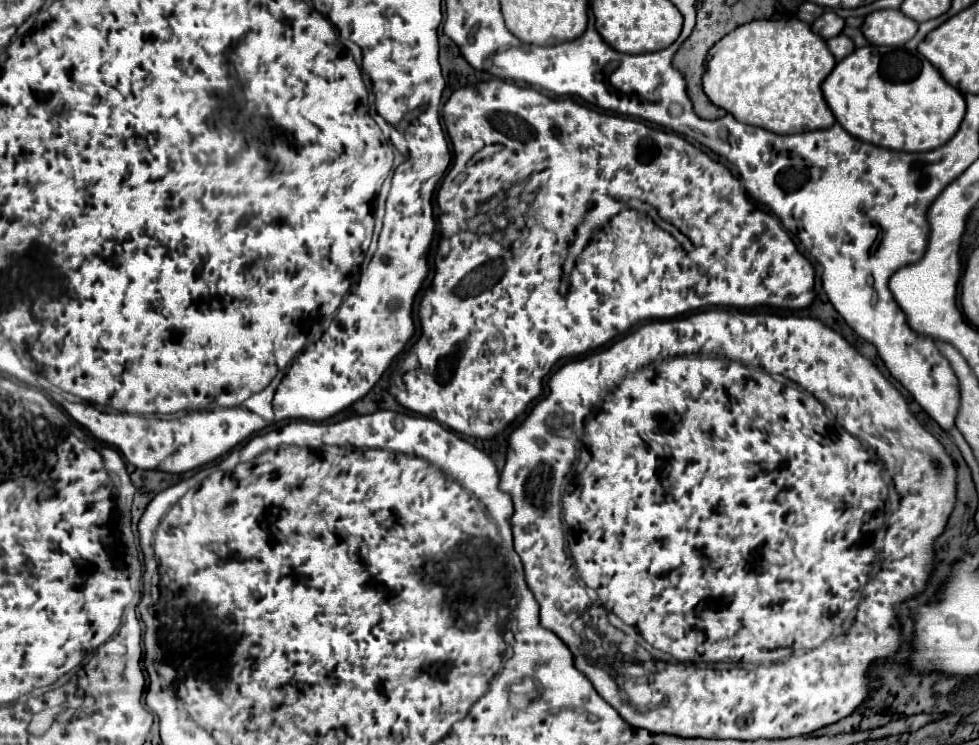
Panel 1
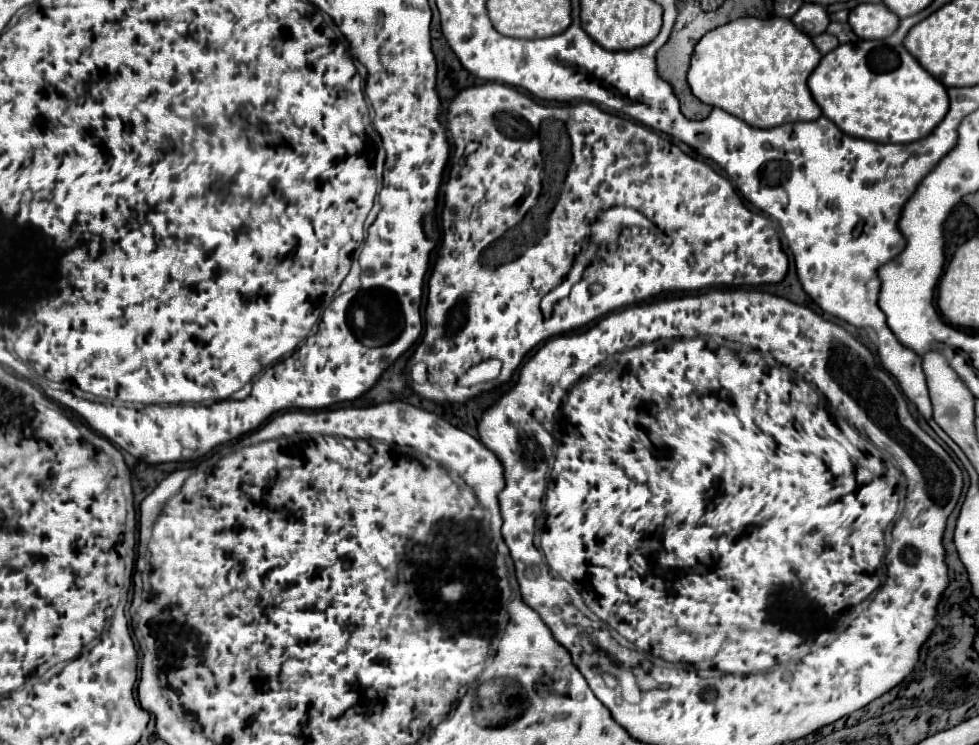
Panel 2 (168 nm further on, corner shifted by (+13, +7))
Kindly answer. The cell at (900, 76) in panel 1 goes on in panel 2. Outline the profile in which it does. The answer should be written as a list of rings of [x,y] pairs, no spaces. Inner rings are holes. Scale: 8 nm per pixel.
[[[884,41],[838,45],[838,49],[822,57],[808,79],[808,87],[824,117],[852,137],[878,143],[912,143],[924,139],[948,113],[946,87],[934,81],[906,53],[904,45],[892,47]]]

